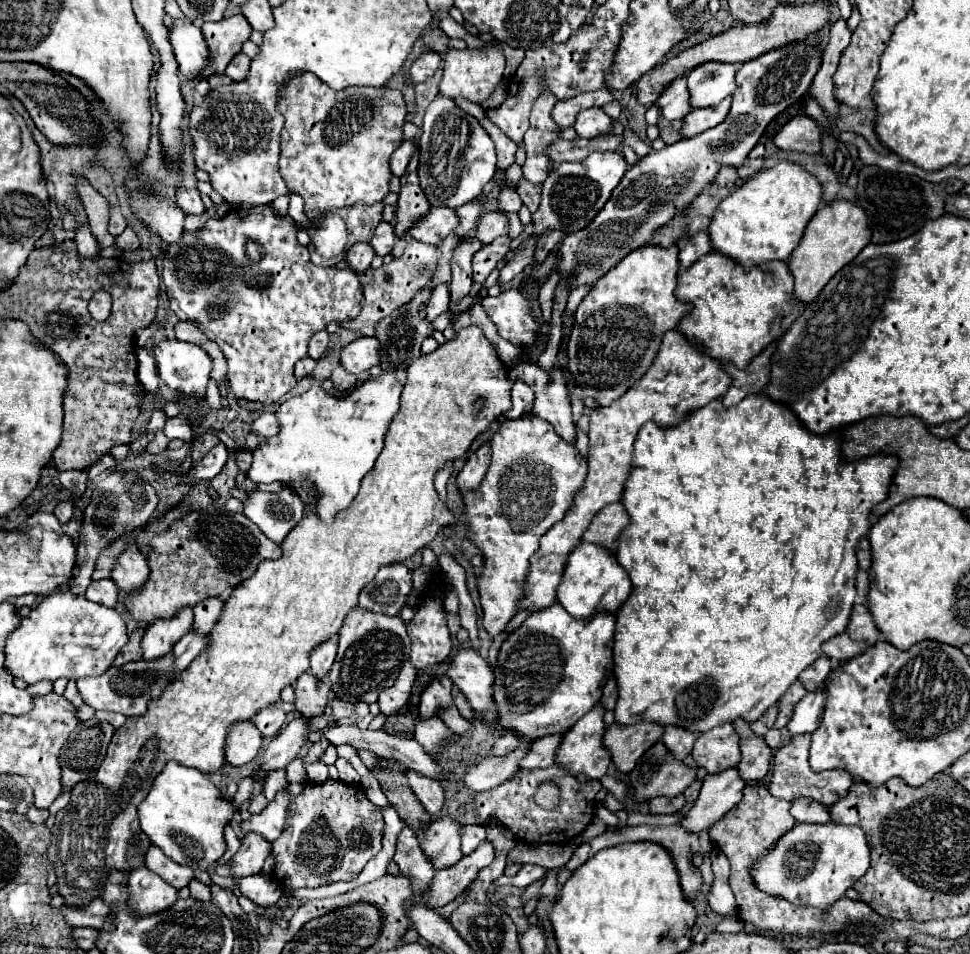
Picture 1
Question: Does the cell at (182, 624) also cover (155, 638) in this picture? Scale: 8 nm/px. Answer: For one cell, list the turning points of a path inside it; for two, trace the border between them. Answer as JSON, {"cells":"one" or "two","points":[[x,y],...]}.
{"cells":"one","points":[[155,636]]}

